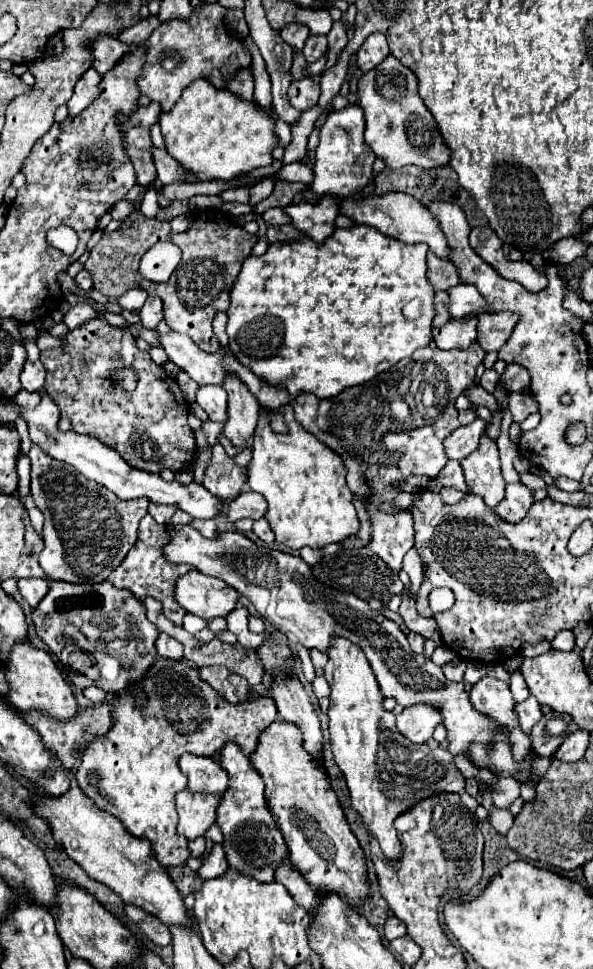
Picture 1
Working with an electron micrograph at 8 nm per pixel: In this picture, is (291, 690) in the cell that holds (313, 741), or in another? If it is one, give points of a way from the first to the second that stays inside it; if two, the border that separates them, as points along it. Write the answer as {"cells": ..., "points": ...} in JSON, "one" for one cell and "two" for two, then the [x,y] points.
{"cells":"one","points":[[302,715]]}

